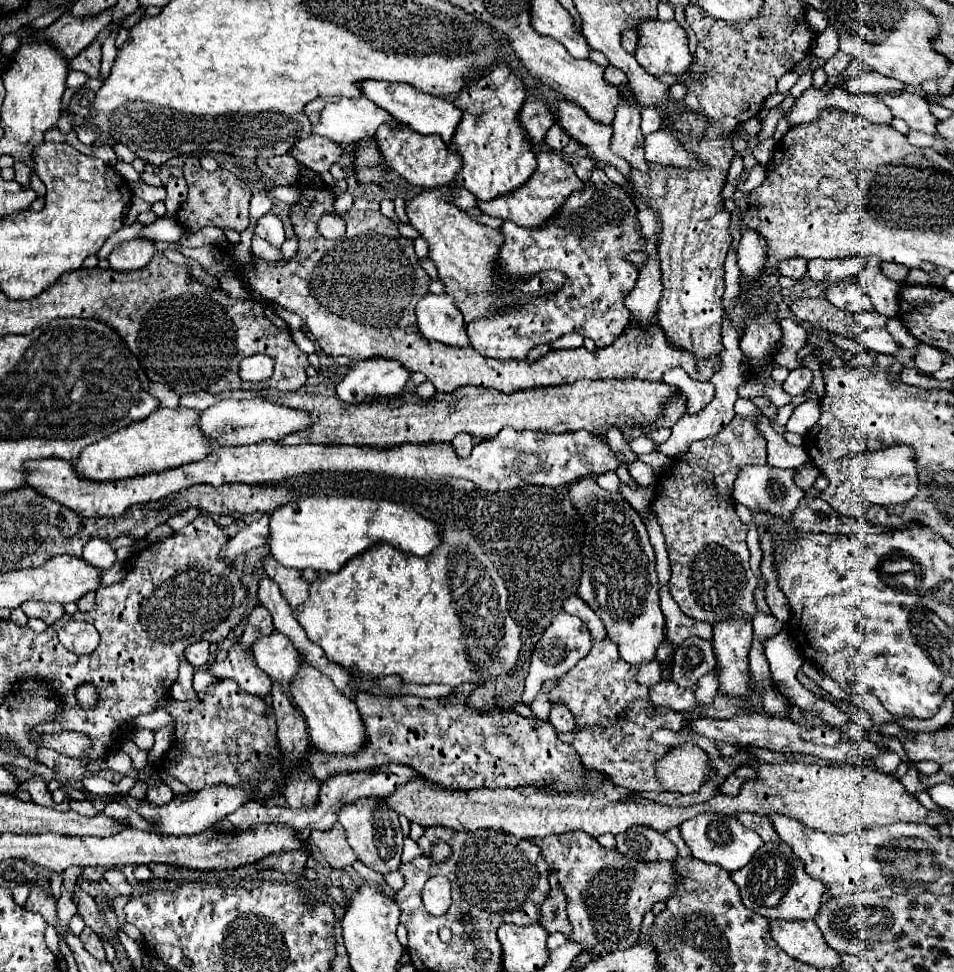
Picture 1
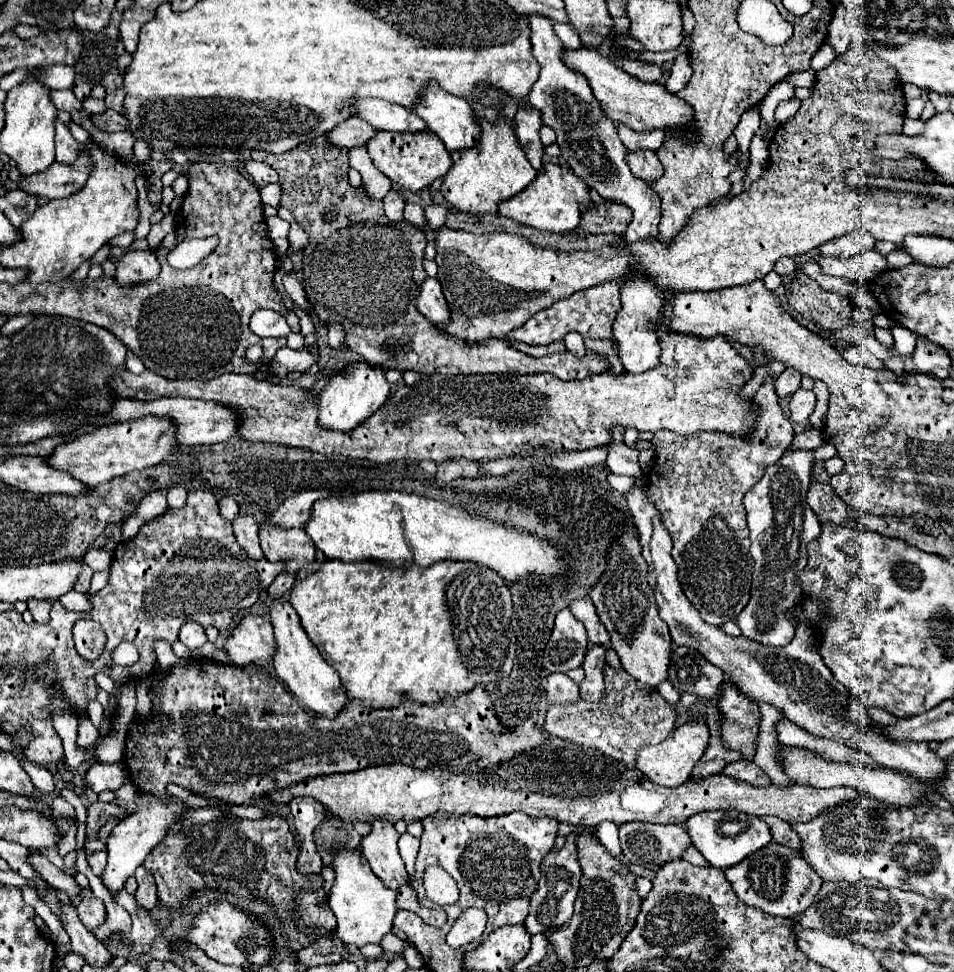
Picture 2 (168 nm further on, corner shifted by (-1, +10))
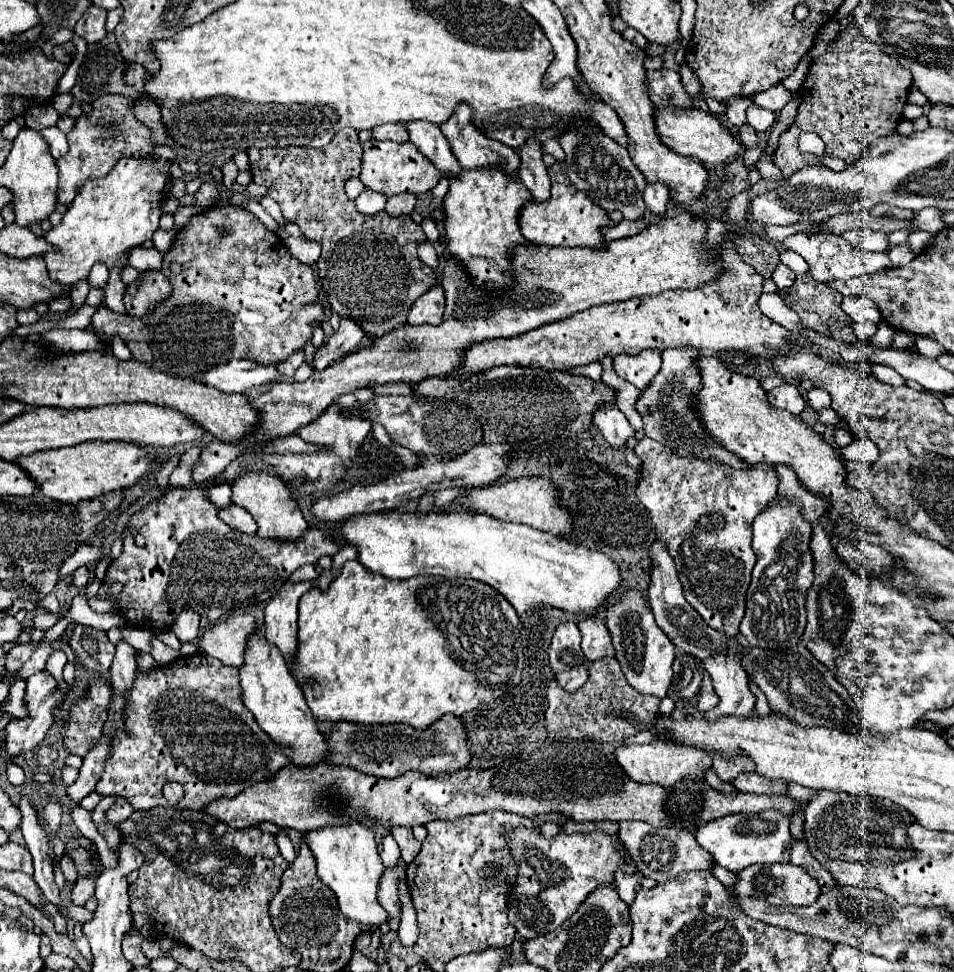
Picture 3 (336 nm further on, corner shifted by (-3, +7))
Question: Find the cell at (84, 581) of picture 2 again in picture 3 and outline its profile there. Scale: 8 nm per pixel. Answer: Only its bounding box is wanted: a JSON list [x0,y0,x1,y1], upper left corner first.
[73,567,91,591]

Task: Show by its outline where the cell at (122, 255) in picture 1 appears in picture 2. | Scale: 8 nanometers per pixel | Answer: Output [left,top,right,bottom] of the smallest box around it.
[117,250,159,286]

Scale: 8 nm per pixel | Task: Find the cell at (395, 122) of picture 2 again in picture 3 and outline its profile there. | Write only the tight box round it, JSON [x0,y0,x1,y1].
[405,121,461,179]

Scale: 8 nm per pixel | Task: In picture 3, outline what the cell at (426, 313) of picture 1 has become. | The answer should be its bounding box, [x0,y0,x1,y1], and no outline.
[407,285,445,325]

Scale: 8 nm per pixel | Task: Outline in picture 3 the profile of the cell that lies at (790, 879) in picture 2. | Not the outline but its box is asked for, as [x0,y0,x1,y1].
[733,863,821,905]

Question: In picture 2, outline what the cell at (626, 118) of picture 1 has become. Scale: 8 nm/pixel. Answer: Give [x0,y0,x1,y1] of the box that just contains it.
[627,150,663,180]

